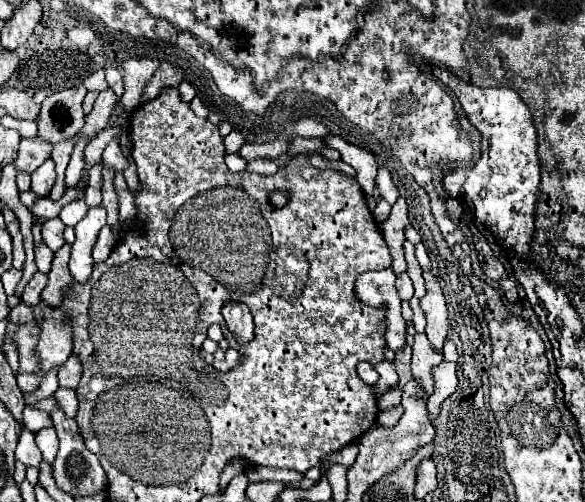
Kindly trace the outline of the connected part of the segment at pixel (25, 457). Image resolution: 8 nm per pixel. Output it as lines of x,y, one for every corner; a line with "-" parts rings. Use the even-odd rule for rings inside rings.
26,429
22,431
18,447
16,447
16,459
22,461
24,465
40,465
42,455
34,443
34,433
30,433

